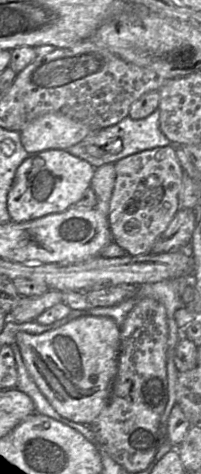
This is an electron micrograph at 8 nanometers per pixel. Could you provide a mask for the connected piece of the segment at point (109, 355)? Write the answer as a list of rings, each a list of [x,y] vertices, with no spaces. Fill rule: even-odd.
[[[81,317],[41,335],[16,334],[25,367],[40,392],[62,417],[91,425],[108,403],[118,371],[120,327],[109,317]]]

